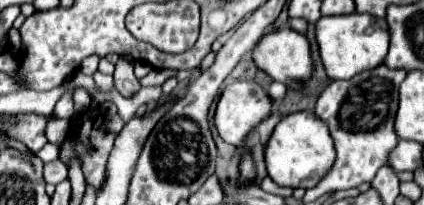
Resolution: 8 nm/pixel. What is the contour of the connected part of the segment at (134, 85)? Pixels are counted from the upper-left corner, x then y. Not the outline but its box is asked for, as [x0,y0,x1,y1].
[114,57,140,97]

